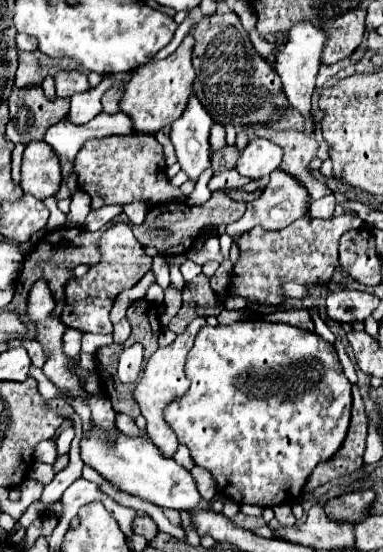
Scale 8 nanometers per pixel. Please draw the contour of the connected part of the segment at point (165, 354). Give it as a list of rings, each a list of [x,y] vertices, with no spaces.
[[[209,316],[209,318],[195,318],[187,330],[183,334],[179,334],[175,338],[173,344],[165,346],[165,348],[159,348],[157,352],[153,352],[153,356],[147,360],[145,364],[145,370],[143,370],[143,376],[141,380],[135,384],[135,390],[133,390],[133,398],[135,402],[139,404],[141,408],[141,416],[147,420],[147,434],[149,434],[149,440],[155,444],[155,448],[159,450],[159,454],[163,454],[163,458],[173,458],[175,450],[177,450],[177,438],[175,434],[171,434],[171,428],[167,426],[167,422],[163,422],[163,408],[173,402],[177,396],[183,396],[187,392],[187,386],[189,386],[189,378],[185,376],[183,372],[183,366],[185,366],[185,356],[189,354],[191,346],[193,346],[193,340],[197,336],[197,332],[201,330],[201,326],[205,324],[217,324],[217,318],[215,316]]]

